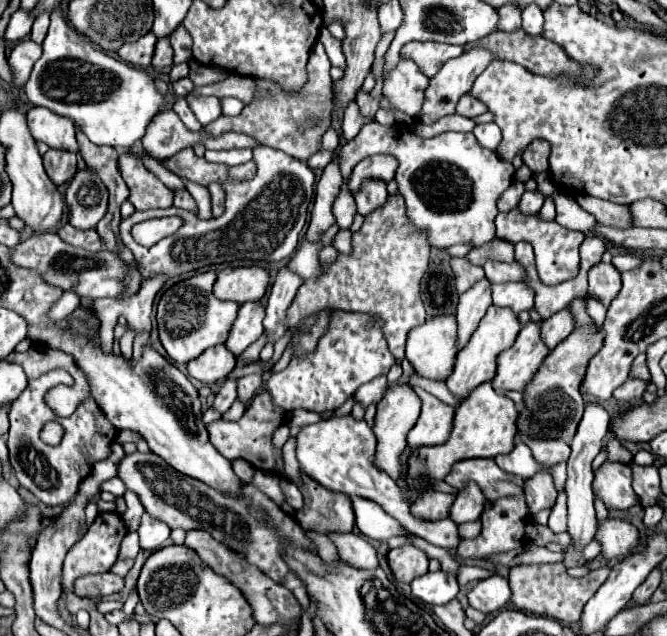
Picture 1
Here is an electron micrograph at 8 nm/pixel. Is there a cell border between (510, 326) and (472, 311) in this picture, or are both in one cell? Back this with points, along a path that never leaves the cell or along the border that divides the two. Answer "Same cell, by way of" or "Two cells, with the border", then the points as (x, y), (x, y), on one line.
Two cells, with the border (459, 350), (462, 350), (464, 345), (472, 338), (472, 333), (480, 324), (488, 307), (493, 304)

